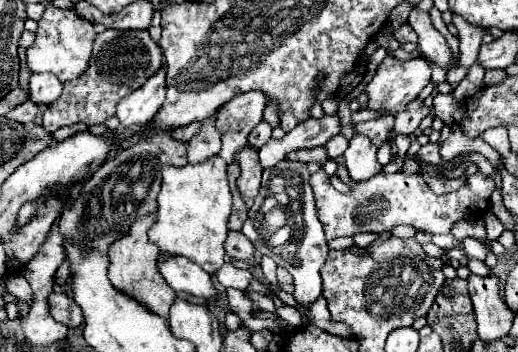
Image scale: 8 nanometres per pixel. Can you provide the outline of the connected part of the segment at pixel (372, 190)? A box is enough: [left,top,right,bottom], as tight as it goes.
[310,169,494,239]

